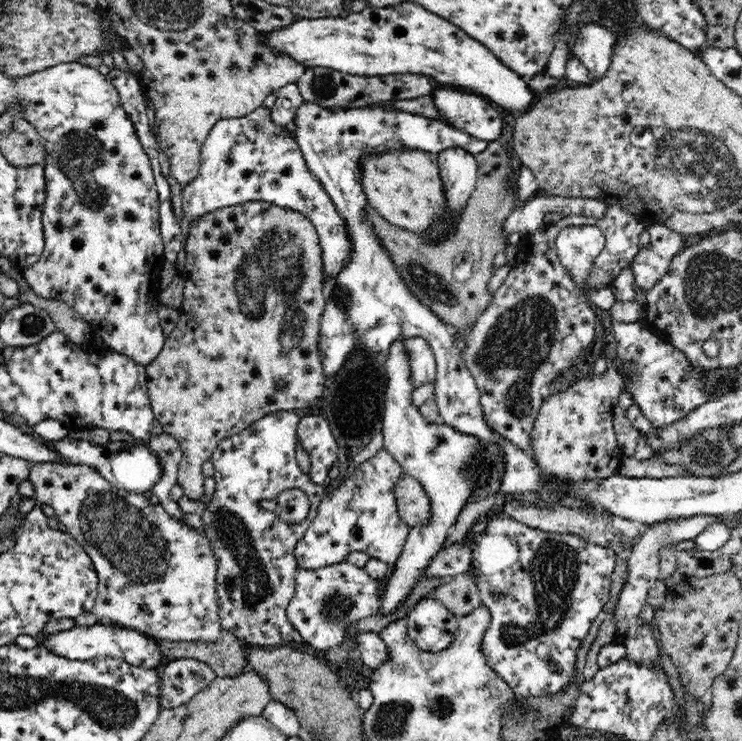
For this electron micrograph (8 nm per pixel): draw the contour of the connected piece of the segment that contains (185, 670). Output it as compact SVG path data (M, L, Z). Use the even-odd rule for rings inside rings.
M190 659L170 661L159 672L159 677L160 704L169 709L187 703L217 676L209 664Z

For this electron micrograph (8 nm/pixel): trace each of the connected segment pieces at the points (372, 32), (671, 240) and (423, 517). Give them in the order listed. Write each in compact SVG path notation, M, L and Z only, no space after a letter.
M402 1L395 7L370 7L344 17L296 20L292 25L272 32L264 32L262 43L276 51L292 57L306 68L309 66L333 68L338 72L356 76L384 76L385 74L419 74L449 86L474 92L489 102L498 104L508 112L526 112L533 104L534 91L528 86L528 79L510 70L490 52L483 43L468 36L452 22L425 10L418 3Z
M663 224L646 225L650 233L650 244L640 248L629 265L634 273L634 286L643 296L668 270L672 258L683 248L682 234L674 232Z
M404 473L395 484L394 492L398 513L409 527L425 525L429 521L432 505L419 480Z

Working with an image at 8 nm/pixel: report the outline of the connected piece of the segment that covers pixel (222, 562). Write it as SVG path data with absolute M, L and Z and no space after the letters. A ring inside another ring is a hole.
M294 411L272 412L216 447L211 456L216 490L201 515L203 533L210 541L215 555L219 557L216 594L219 600L221 627L234 633L244 644L249 643L262 648L296 643L295 628L286 616L288 602L296 592L294 578L299 568L294 550L312 520L316 518L320 502L328 494L322 485L313 483L297 463L295 456L296 446L299 443L296 430L300 424L299 418L300 416ZM288 489L303 490L310 500L309 513L300 524L282 522L274 512L266 511L259 506L261 501L274 500L278 498L280 492Z

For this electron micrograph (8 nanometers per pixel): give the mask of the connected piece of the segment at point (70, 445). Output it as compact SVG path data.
M67 436L63 440L46 442L46 444L48 448L60 454L62 459L69 460L72 464L87 464L100 472L100 476L104 476L109 483L128 492L143 493L152 489L164 472L158 455L149 449L148 443L135 438L130 442L111 441L104 445L92 445L88 440L82 441Z

